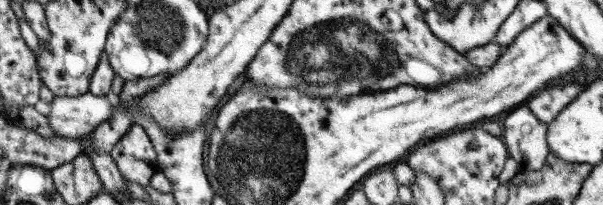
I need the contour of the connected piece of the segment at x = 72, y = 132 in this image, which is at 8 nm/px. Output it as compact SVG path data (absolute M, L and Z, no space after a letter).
M86 92L76 97L53 96L44 117L56 136L79 140L92 132L100 122L110 118L116 104L128 113L117 97L110 95L96 97Z

